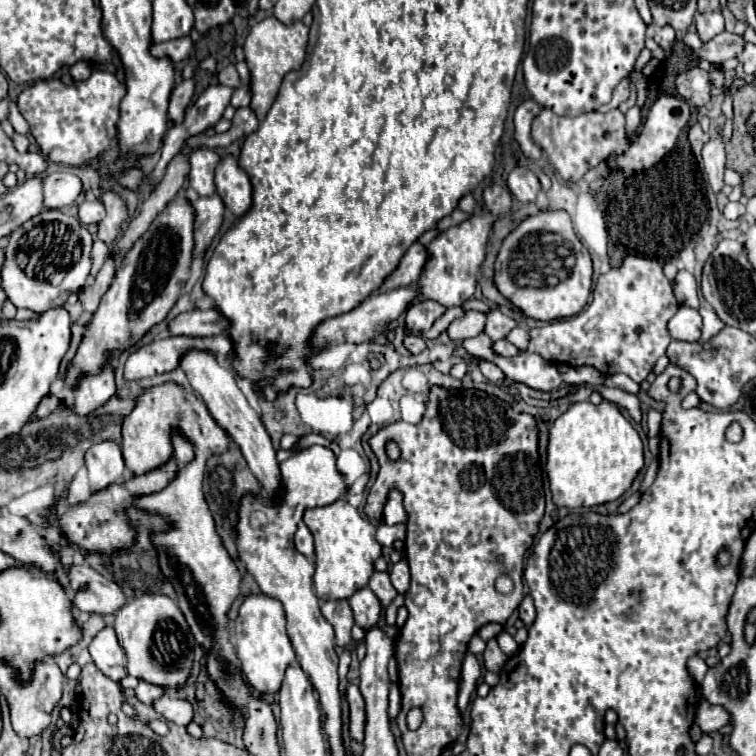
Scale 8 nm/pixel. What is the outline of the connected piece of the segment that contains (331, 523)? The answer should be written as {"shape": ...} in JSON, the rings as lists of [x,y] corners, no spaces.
{"shape":[[[338,499],[326,507],[304,511],[304,523],[314,535],[316,573],[314,591],[320,601],[348,599],[354,591],[368,585],[374,573],[374,561],[382,555],[382,547],[374,537],[374,527],[346,499]]]}

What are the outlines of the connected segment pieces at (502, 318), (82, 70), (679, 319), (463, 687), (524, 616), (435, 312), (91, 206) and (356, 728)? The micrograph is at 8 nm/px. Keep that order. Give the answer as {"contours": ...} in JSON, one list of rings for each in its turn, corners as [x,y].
{"contours":[[[[490,311],[486,315],[486,325],[484,325],[484,333],[492,339],[492,341],[498,341],[498,339],[504,339],[508,335],[510,329],[516,327],[516,321],[506,317],[504,313],[500,311]]],[[[78,61],[78,63],[74,63],[74,65],[70,67],[70,75],[72,75],[72,79],[76,79],[76,81],[88,79],[90,73],[92,73],[92,65],[86,63],[86,61]]],[[[682,305],[678,309],[678,313],[670,319],[668,331],[670,331],[672,339],[698,341],[700,339],[700,331],[702,331],[702,317],[700,317],[700,313],[696,309]]],[[[472,653],[466,655],[462,663],[462,675],[460,675],[460,697],[458,697],[458,707],[466,709],[470,703],[470,695],[476,689],[476,683],[480,679],[480,665]]],[[[524,597],[524,601],[520,603],[518,611],[520,611],[520,619],[524,621],[524,625],[530,627],[530,625],[534,623],[534,619],[536,619],[536,609],[534,609],[532,599],[530,599],[530,597]]],[[[416,301],[408,307],[406,311],[406,327],[416,333],[422,335],[424,331],[428,331],[432,327],[432,323],[446,311],[446,307],[442,307],[440,303],[434,301]]],[[[84,201],[84,203],[80,205],[78,215],[80,215],[80,221],[82,221],[84,225],[100,223],[100,221],[104,219],[104,215],[106,215],[106,209],[104,209],[104,205],[102,205],[100,201]]],[[[350,685],[348,689],[348,703],[350,703],[350,735],[362,743],[364,741],[364,727],[366,727],[366,705],[360,689]]]]}

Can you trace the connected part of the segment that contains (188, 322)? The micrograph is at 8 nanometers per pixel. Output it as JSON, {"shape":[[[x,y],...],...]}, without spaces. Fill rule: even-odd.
{"shape":[[[188,311],[180,313],[168,323],[170,335],[186,335],[186,337],[212,337],[222,335],[222,315],[218,311]]]}

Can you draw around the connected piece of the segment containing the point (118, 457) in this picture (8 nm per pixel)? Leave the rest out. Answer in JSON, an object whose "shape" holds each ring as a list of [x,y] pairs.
{"shape":[[[114,441],[96,443],[86,451],[84,459],[92,491],[100,491],[102,487],[124,481],[124,459],[118,443]]]}

